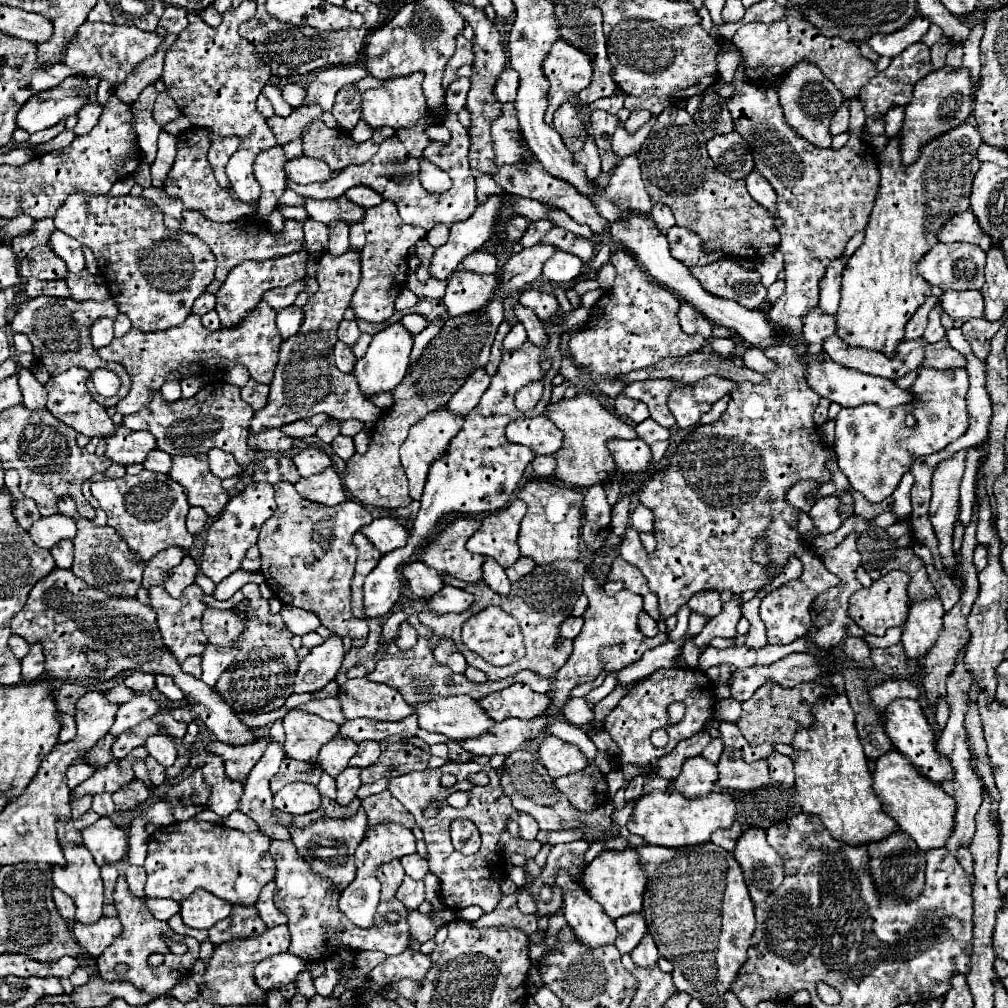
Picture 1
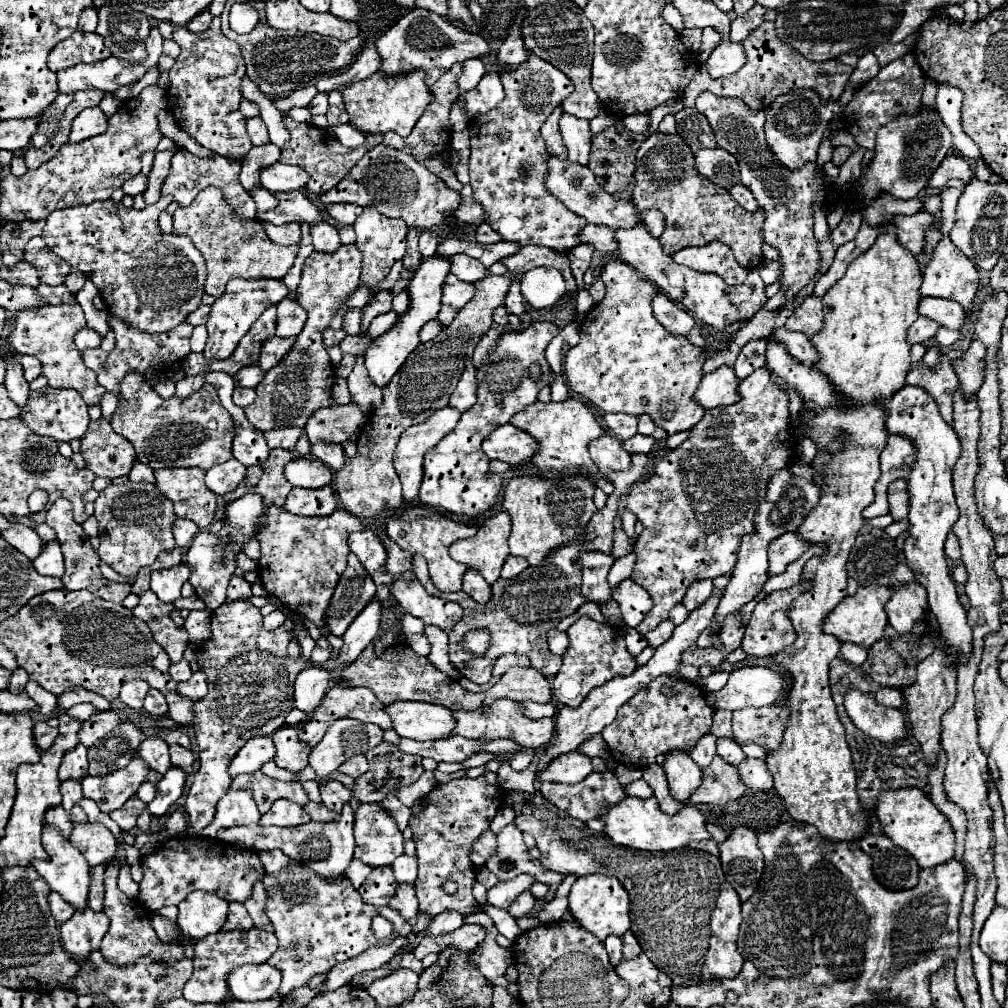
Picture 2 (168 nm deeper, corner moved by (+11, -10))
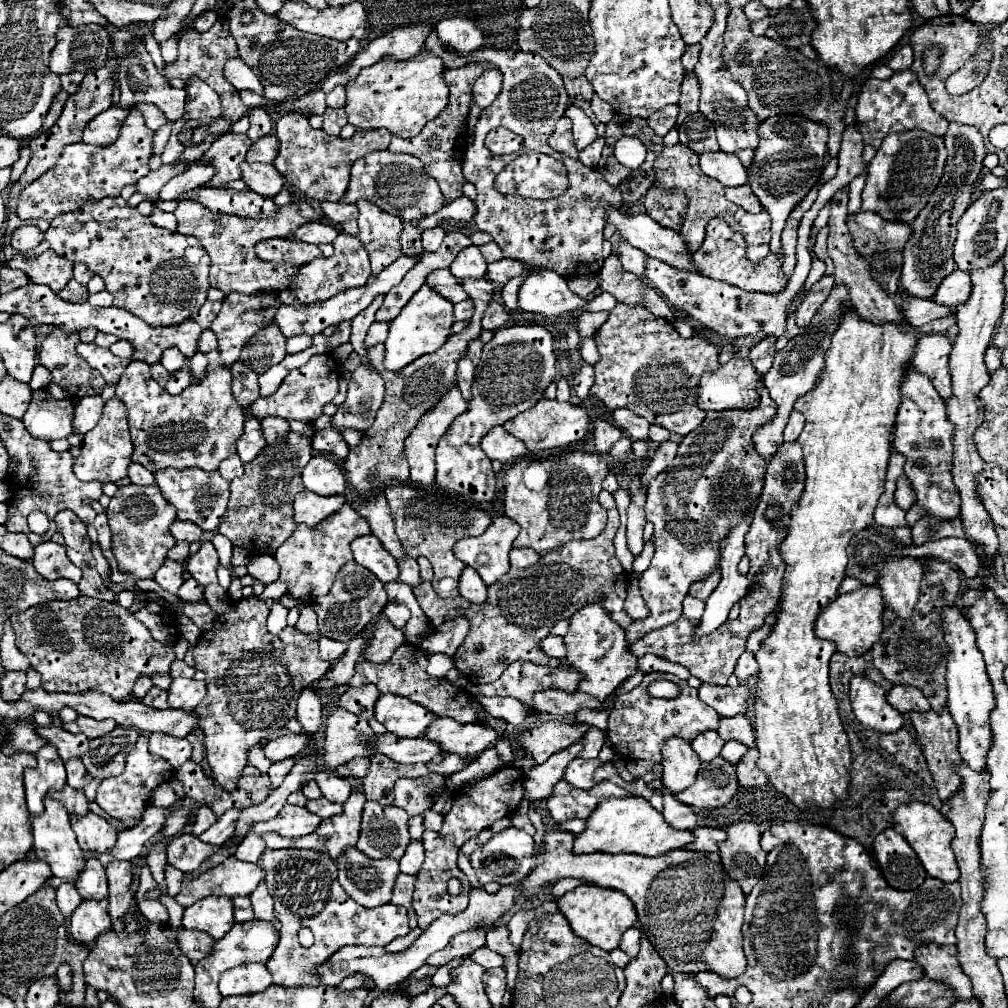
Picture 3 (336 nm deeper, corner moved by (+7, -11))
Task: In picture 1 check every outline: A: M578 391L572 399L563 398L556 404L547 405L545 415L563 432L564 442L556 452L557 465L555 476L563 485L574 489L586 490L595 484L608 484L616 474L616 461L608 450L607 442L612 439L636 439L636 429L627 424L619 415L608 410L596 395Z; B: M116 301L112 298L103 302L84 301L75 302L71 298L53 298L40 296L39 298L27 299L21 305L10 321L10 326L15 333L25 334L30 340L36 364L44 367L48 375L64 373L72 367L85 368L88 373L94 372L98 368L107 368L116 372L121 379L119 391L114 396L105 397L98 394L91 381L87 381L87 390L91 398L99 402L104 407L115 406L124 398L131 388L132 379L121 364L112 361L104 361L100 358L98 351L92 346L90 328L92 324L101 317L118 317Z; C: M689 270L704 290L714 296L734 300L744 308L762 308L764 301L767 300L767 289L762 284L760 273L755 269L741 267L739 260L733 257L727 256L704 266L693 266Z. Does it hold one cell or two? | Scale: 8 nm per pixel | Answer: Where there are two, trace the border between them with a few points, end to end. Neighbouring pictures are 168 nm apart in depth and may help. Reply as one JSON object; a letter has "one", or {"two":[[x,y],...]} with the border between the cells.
{"A":"one","B":"one","C":"one"}

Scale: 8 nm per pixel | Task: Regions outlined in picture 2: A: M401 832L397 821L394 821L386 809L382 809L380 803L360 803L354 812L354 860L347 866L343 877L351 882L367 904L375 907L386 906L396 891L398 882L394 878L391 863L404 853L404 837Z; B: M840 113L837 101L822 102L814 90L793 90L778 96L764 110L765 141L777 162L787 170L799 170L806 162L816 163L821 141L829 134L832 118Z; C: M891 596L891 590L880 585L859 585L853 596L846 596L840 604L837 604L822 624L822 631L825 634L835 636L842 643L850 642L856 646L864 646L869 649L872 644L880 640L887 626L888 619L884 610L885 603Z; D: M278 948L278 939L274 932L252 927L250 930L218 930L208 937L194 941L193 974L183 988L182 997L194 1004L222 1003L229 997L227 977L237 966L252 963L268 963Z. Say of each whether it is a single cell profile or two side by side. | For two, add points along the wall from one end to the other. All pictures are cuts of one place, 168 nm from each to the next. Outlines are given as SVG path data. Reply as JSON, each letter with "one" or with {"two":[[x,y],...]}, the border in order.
{"A":{"two":[[354,859],[371,865],[390,866]]},"B":"one","C":"one","D":"one"}

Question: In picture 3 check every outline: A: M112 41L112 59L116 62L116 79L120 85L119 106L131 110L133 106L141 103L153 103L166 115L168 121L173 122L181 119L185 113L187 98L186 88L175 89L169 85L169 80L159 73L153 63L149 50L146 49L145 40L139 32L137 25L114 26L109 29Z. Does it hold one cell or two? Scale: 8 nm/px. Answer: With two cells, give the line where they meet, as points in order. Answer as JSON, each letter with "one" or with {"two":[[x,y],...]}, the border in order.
{"A":"one"}

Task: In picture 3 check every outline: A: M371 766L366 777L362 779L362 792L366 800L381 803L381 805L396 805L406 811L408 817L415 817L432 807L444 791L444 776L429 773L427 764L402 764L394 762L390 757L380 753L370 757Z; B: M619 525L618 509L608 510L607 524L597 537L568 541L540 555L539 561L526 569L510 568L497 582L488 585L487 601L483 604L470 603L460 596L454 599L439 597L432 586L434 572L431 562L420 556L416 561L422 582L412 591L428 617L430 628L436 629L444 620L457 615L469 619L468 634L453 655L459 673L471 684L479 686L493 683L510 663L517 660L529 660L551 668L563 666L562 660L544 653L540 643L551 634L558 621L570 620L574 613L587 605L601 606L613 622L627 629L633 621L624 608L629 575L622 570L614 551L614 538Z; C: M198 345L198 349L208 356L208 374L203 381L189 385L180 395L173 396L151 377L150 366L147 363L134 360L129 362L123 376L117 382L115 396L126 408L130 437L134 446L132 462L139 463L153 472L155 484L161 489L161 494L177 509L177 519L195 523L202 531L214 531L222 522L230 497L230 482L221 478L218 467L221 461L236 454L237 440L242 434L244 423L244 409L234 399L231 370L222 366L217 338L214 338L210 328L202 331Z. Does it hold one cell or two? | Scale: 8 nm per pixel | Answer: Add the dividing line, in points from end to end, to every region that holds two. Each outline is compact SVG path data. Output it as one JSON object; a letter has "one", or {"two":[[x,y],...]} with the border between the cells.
{"A":{"two":[[428,772],[425,776],[415,778],[401,777],[393,785],[392,804]]},"B":"one","C":{"two":[[217,471],[207,471],[197,467],[179,469],[167,467],[159,469],[154,474]]}}

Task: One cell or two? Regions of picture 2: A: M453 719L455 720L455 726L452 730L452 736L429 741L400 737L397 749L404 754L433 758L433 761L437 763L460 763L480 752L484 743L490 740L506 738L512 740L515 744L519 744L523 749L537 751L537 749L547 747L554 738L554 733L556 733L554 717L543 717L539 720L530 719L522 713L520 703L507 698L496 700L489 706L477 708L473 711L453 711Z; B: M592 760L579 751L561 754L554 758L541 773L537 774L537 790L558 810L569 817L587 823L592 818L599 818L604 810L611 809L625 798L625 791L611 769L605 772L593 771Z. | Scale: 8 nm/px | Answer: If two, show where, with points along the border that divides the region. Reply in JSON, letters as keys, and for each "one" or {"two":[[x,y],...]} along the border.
{"A":{"two":[[452,735],[457,734],[469,737],[480,740],[483,743]]},"B":{"two":[[593,771],[574,784],[547,780],[539,783]]}}

